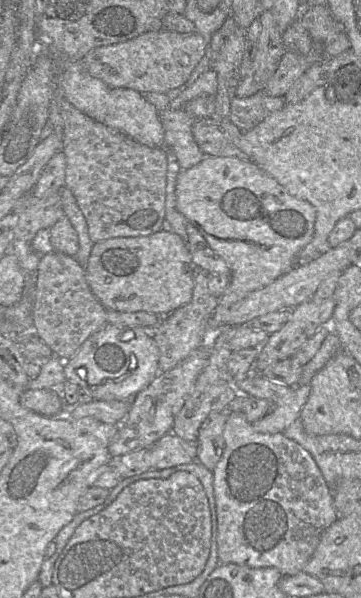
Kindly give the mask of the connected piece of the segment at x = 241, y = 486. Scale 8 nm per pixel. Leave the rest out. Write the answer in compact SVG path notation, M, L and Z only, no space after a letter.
M227 410L226 415L224 451L213 470L219 562L276 568L283 576L296 574L304 569L322 534L337 519L332 491L315 460L298 443L282 433L257 432L241 412Z

